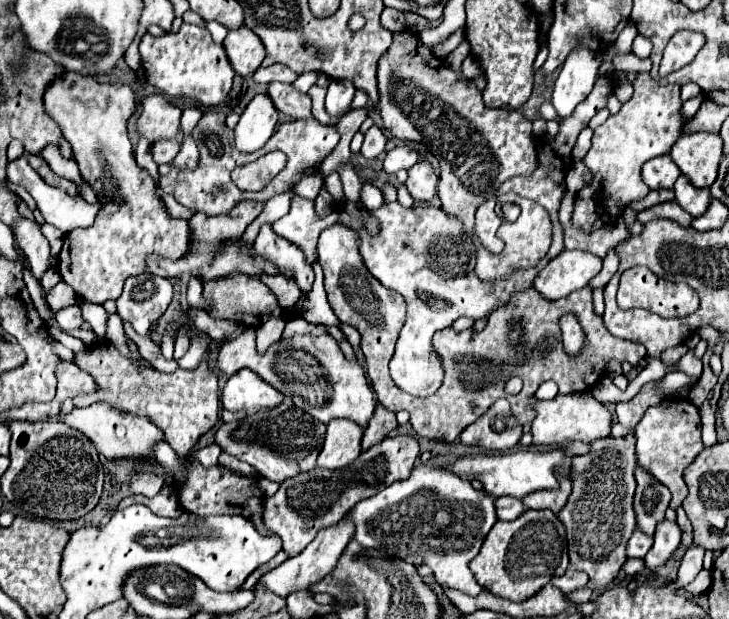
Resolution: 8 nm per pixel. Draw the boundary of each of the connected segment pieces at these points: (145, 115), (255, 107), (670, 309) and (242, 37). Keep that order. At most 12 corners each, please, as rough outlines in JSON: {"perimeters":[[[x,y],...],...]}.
{"perimeters":[[[163,95],[143,99],[139,135],[173,139],[181,109]],[[265,93],[241,113],[235,145],[241,153],[261,149],[279,113]],[[647,267],[623,272],[621,309],[643,307],[663,318],[687,317],[699,297],[685,283]],[[245,25],[223,41],[233,71],[253,75],[265,59],[261,39]]]}

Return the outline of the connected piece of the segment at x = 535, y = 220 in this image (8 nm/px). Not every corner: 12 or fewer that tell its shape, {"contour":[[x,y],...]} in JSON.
{"contour":[[523,209],[497,255],[479,249],[475,271],[495,281],[547,253],[551,219]]}

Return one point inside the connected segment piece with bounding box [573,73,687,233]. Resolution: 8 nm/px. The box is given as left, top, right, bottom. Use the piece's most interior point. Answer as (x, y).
(649, 123)

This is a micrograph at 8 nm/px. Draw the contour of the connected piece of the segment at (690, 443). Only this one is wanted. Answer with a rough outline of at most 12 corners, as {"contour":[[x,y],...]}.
{"contour":[[687,399],[649,407],[635,427],[637,463],[677,509],[683,471],[703,449]]}

